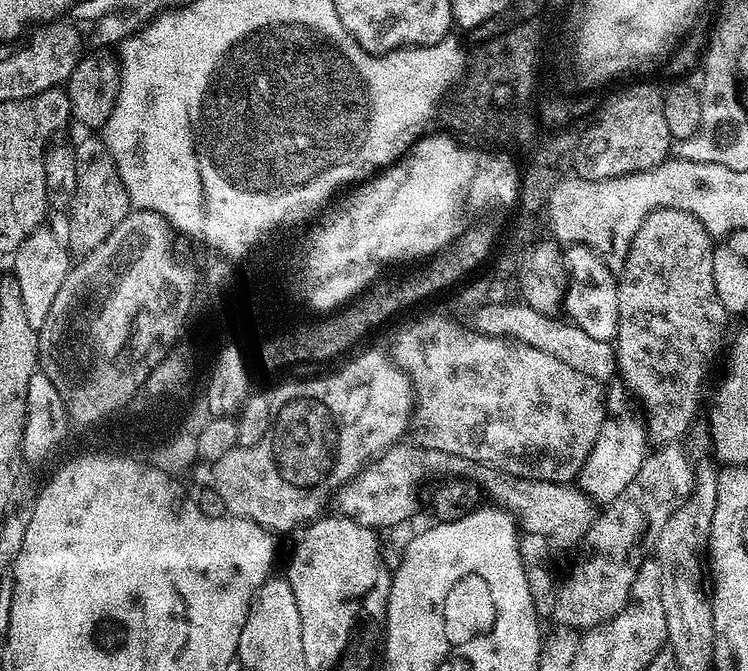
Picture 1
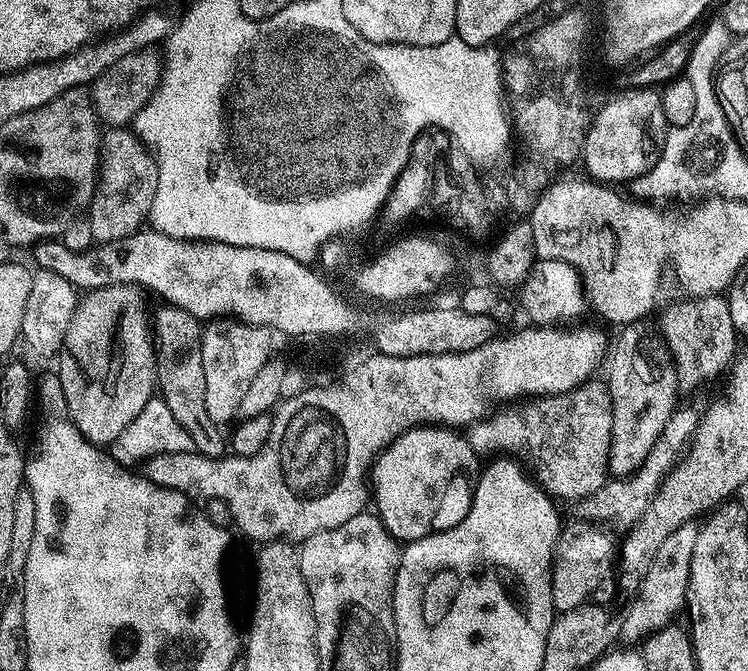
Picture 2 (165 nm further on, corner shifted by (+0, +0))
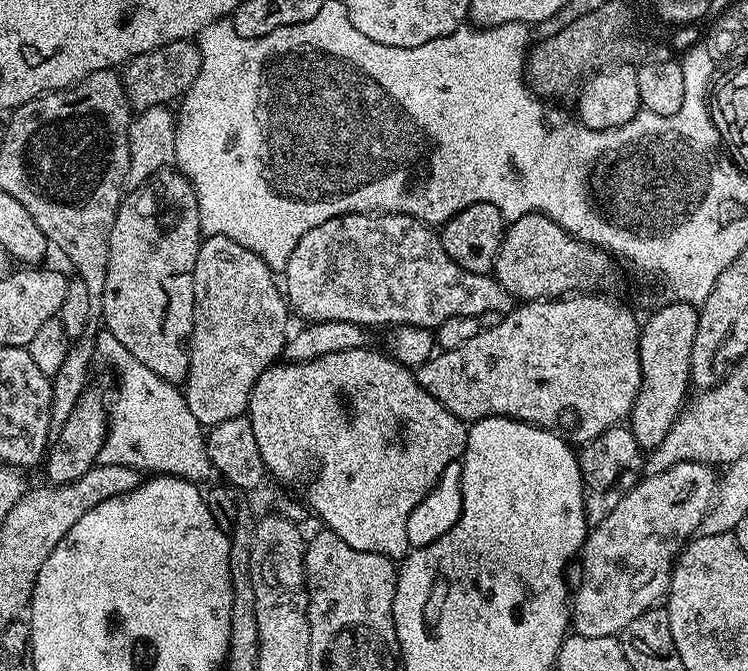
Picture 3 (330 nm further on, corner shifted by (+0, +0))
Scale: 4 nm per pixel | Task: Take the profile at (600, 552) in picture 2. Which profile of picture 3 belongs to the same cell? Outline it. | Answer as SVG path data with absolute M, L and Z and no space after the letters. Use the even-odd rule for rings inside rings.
M682 462L662 474L644 476L624 495L622 502L606 514L602 523L589 531L579 553L580 581L574 584L570 596L570 624L575 635L590 638L616 636L626 625L634 622L638 614L657 607L667 597L678 549L699 529L702 518L716 502L717 491L718 472L713 465Z

